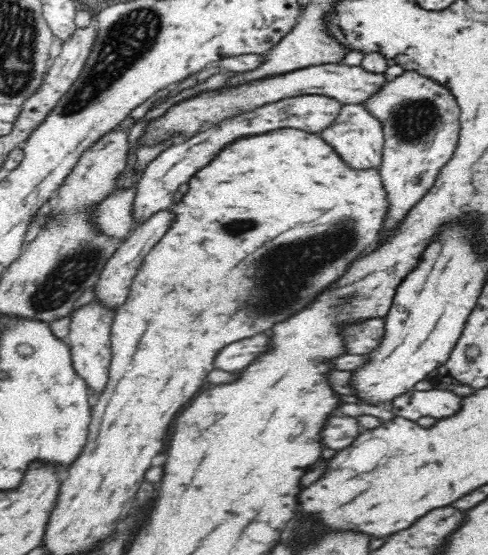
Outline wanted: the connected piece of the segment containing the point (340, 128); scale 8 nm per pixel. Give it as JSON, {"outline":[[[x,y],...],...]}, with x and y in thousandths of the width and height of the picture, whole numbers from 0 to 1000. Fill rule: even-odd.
{"outline":[[[707,187],[684,223],[672,227],[672,234],[656,238],[656,249],[664,249],[697,277],[701,292],[713,295],[717,303],[730,303],[730,306],[779,303],[789,254],[783,222],[760,207],[742,187]]]}

